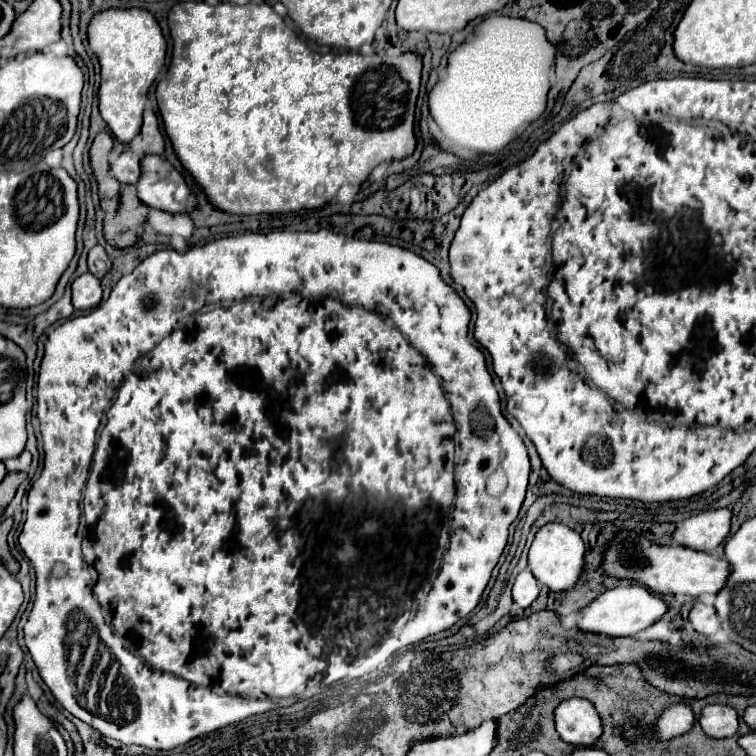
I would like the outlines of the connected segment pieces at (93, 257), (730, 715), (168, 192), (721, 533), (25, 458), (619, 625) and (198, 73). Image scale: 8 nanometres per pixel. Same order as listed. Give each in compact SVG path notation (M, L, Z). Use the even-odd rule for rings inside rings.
M96 245L96 247L88 253L88 271L90 271L92 275L96 275L98 279L102 279L108 269L110 269L110 259L108 259L104 247L102 247L102 245Z
M706 705L700 715L700 725L710 737L732 737L738 729L738 715L726 705Z
M164 157L142 159L138 197L150 209L168 213L192 213L198 201L186 179ZM148 181L156 183L148 185Z
M716 509L700 513L676 527L672 535L672 545L710 553L726 541L726 537L730 535L730 523L732 523L732 509Z
M24 451L20 457L8 459L8 461L4 461L4 463L6 463L6 469L12 473L12 471L28 471L30 461L32 461L32 455L30 455L28 451Z
M620 585L614 587L606 593L602 593L598 599L594 599L584 611L582 611L582 621L576 625L582 631L590 631L590 633L602 633L608 637L632 637L640 631L644 631L646 627L650 627L652 623L656 623L658 619L664 617L664 613L668 611L666 601L652 593L650 589L642 587L642 585Z
M180 1L170 9L168 15L170 37L172 37L172 61L156 85L156 97L164 129L172 141L172 147L190 171L190 175L200 183L208 199L222 211L234 215L256 215L256 213L290 213L300 209L318 209L332 201L344 185L362 185L368 175L386 161L406 159L416 151L414 135L414 111L416 99L422 81L422 59L416 53L402 53L398 57L390 55L360 55L360 53L342 53L342 55L320 55L310 51L308 45L286 25L286 21L274 13L266 3L220 3L218 7L208 5L206 1Z

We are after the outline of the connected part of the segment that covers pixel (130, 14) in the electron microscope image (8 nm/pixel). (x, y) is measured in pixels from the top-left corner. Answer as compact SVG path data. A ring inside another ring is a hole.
M108 9L92 19L88 41L102 67L100 115L114 137L128 145L140 135L148 91L166 63L166 39L152 13L142 9Z

